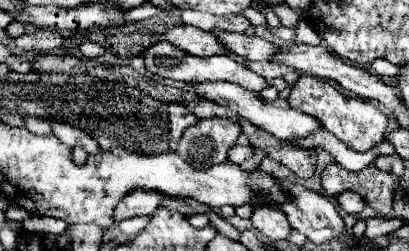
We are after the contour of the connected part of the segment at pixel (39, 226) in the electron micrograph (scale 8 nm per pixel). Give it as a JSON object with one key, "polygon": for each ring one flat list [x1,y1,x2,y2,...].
{"polygon":[[32,215,28,219,22,221,22,227,30,233,52,233,52,235,60,235,66,231,66,221,64,219,56,219,56,217,44,217,44,215]]}

